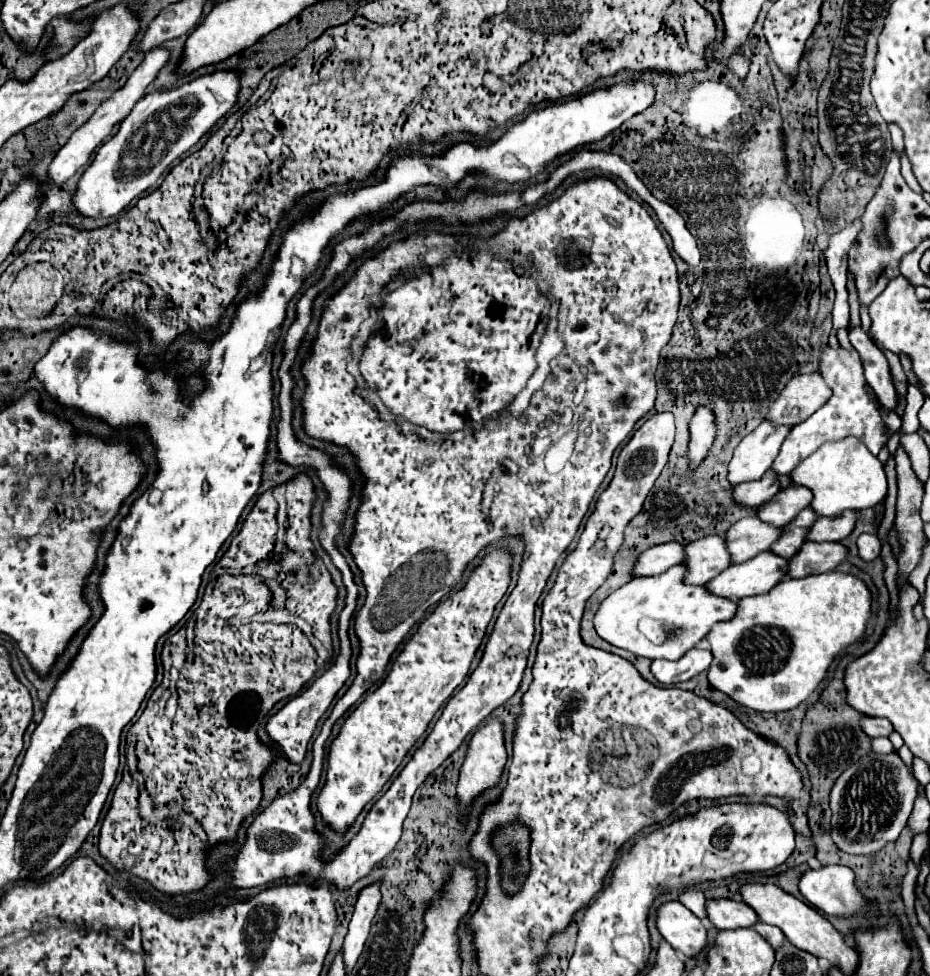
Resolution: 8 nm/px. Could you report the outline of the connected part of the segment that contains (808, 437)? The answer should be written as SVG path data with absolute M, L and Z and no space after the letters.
M826 347L822 351L820 363L818 363L818 373L824 377L828 387L832 389L832 397L804 423L796 425L784 439L780 453L776 461L772 463L772 471L780 477L780 481L786 481L786 473L790 473L804 457L812 455L824 441L838 441L842 437L854 435L864 441L868 451L872 455L878 455L880 449L888 443L890 439L890 429L884 423L878 403L870 397L866 377L862 371L862 359L856 351L846 351L846 349L832 349Z

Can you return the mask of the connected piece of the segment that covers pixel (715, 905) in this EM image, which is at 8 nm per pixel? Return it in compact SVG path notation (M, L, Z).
M708 899L706 917L716 929L752 927L758 921L756 913L748 905L732 901L732 899Z

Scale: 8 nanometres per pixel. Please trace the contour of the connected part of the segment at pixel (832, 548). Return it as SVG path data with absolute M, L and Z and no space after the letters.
M804 543L796 557L788 559L788 577L802 579L808 575L834 571L846 559L846 547L840 543Z

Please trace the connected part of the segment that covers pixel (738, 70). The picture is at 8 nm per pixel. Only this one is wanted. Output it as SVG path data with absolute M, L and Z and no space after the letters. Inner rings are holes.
M738 53L730 57L728 63L726 63L726 67L728 67L732 73L736 73L738 77L746 77L746 73L748 73L748 59L741 53Z

